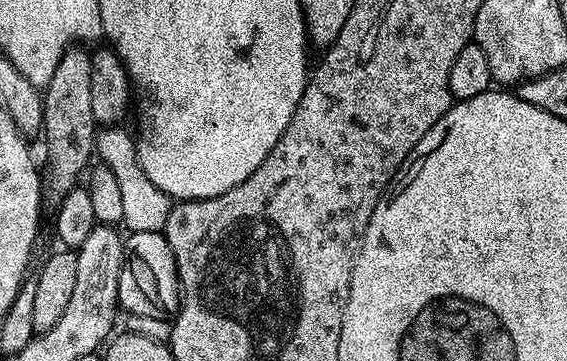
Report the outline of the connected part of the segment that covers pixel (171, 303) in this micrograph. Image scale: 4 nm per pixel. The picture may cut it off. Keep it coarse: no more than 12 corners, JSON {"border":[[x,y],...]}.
{"border":[[164,232],[124,238],[117,303],[137,317],[181,308]]}

